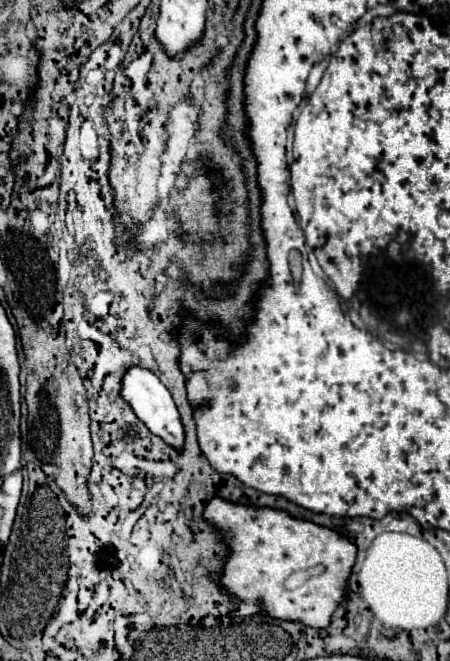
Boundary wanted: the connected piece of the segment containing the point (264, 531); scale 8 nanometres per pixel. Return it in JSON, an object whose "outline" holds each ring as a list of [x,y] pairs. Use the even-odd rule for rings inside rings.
{"outline":[[[214,498],[208,502],[204,510],[204,520],[208,520],[214,528],[218,528],[224,536],[230,536],[234,540],[232,556],[226,562],[224,576],[220,578],[220,586],[228,592],[232,592],[240,608],[232,612],[232,616],[254,616],[254,614],[268,614],[278,620],[290,620],[290,622],[302,622],[312,628],[328,628],[332,612],[344,604],[344,592],[346,592],[346,580],[352,572],[354,560],[356,560],[356,546],[348,542],[348,538],[340,536],[336,530],[318,526],[314,522],[296,520],[290,518],[282,510],[272,508],[252,508],[242,504],[230,504],[226,500]],[[310,570],[308,578],[298,584],[288,584],[294,574]]]}

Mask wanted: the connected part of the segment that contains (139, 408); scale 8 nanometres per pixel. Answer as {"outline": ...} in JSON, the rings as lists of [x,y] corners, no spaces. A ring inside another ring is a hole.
{"outline":[[[132,366],[122,380],[122,396],[124,400],[132,406],[134,414],[148,426],[148,430],[156,436],[160,436],[168,446],[172,446],[174,450],[182,452],[184,446],[184,426],[178,414],[178,408],[172,400],[172,394],[168,392],[168,388],[146,368],[140,366]]]}

